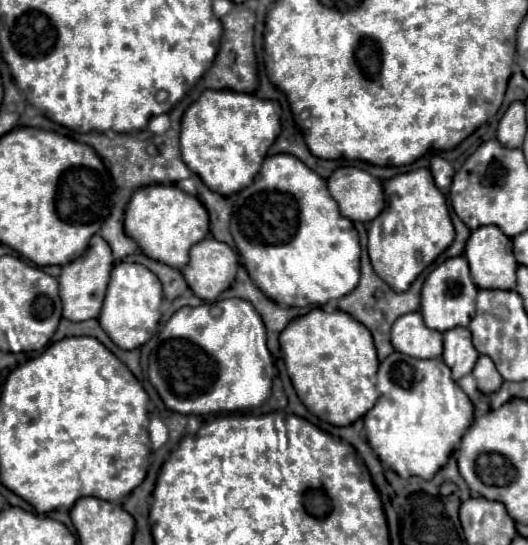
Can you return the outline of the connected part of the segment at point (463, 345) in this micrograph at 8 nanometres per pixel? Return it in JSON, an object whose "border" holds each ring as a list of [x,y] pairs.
{"border":[[[454,327],[444,333],[444,363],[452,369],[452,377],[458,381],[474,369],[478,351],[472,345],[470,331],[466,327]]]}

